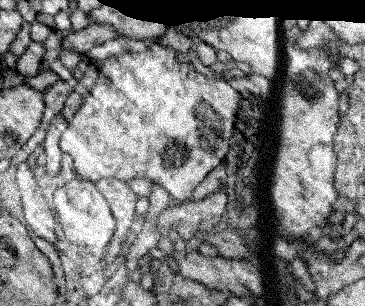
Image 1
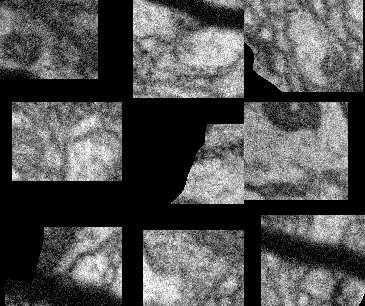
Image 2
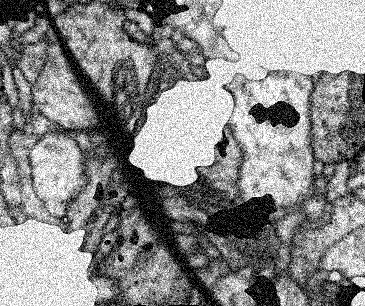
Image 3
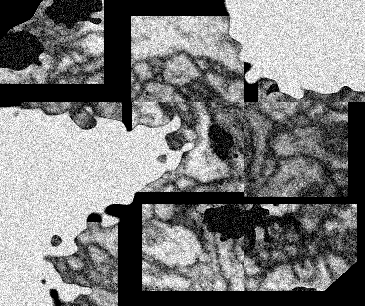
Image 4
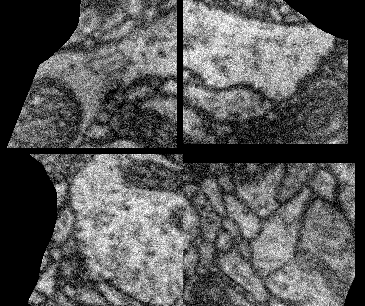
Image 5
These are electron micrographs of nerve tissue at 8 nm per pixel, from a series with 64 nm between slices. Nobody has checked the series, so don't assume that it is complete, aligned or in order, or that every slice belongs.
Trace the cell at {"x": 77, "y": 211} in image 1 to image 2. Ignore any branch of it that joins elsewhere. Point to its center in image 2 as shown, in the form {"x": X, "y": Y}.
{"x": 222, "y": 42}

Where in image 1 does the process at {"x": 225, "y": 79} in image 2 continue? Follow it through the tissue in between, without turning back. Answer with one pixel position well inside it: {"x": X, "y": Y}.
{"x": 39, "y": 217}

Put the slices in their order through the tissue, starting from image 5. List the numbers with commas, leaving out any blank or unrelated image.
5, 3, 1, 4, 2

